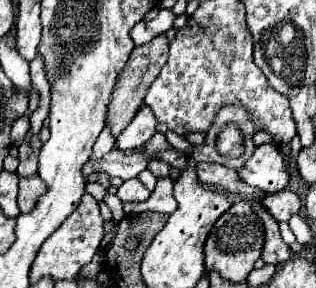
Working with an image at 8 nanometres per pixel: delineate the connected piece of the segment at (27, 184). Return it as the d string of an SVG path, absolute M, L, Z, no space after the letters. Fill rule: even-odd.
M38 175L20 179L20 193L18 193L20 213L28 213L30 209L34 209L34 203L38 203L44 189L46 189L46 183L42 183L42 179Z

